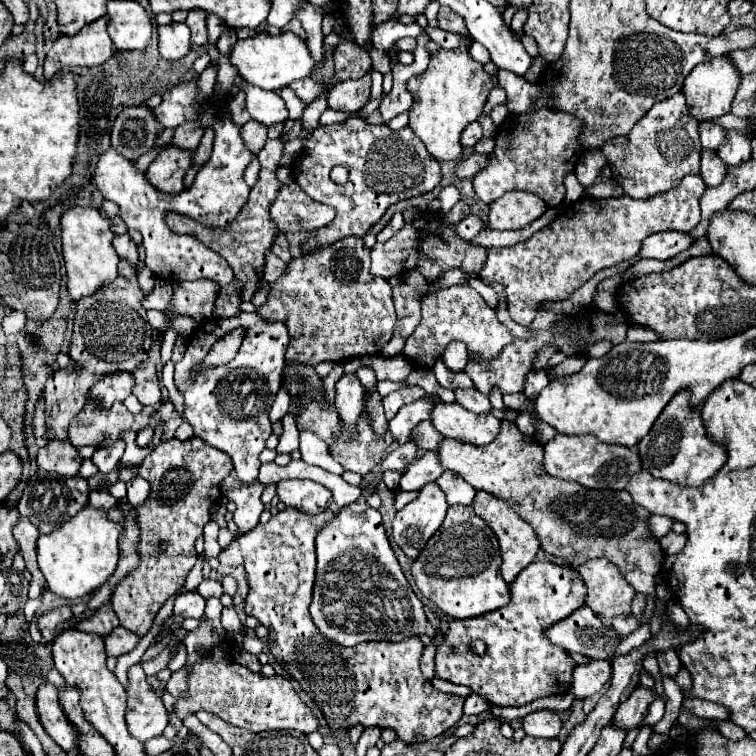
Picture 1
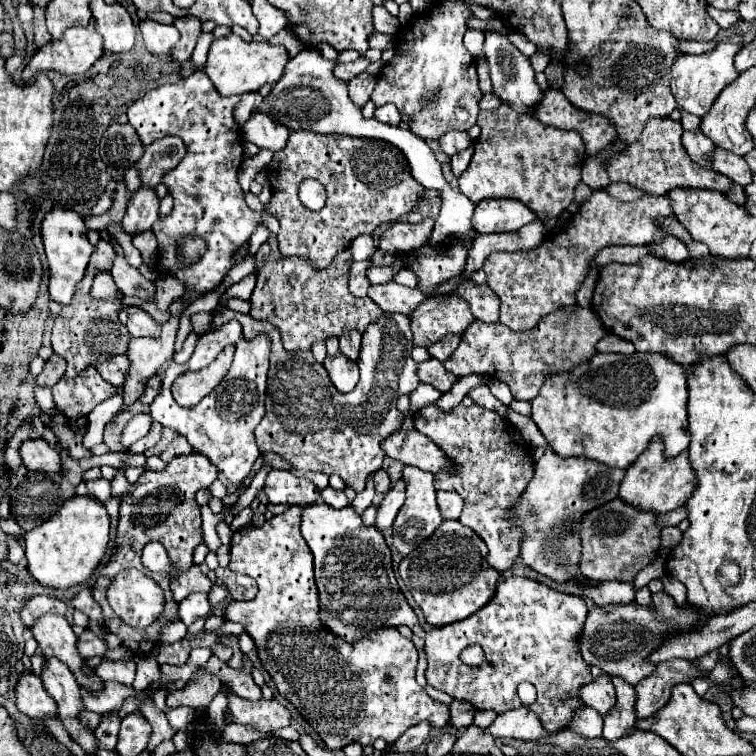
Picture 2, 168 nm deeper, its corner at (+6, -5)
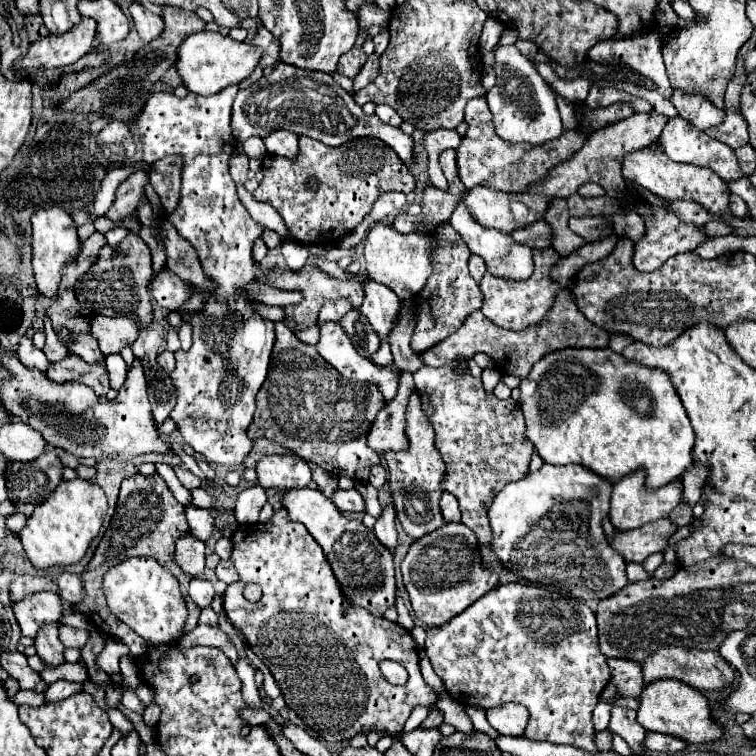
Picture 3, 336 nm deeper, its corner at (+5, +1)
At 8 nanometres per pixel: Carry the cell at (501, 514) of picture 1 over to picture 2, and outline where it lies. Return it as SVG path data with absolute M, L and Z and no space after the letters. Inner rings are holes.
M434 404L424 406L414 414L414 426L418 432L426 434L456 466L450 472L440 470L434 474L436 490L458 492L464 498L460 522L472 528L486 542L488 564L498 572L508 570L514 560L518 560L518 542L522 534L504 518L510 514L510 508L532 480L534 460L530 444L526 442L524 446L524 438L516 426L508 426L502 416L478 404L458 404L450 412L442 412Z

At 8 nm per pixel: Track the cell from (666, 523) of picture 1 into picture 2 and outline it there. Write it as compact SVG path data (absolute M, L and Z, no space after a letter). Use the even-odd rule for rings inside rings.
M682 506L682 508L676 508L676 510L672 510L672 512L658 514L656 520L658 520L658 524L660 524L662 528L666 528L666 526L676 526L676 524L680 524L686 516L688 516L688 510Z

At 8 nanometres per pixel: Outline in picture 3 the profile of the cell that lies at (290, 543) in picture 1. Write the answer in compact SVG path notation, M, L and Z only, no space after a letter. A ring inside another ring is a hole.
M285 508L277 510L267 524L241 524L233 532L231 542L231 562L237 568L239 578L247 578L263 586L263 596L259 602L249 602L243 598L241 582L227 586L223 594L223 610L229 622L247 636L253 652L267 664L287 706L295 710L295 714L323 740L345 742L355 734L369 734L373 730L397 736L415 706L433 708L437 704L439 696L421 678L419 654L413 636L403 626L389 622L387 618L375 618L365 608L349 606L341 598L341 590L337 590L337 580L325 562L321 546L309 538L305 526L289 522ZM381 660L395 660L405 666L409 672L407 684L391 686L379 672Z

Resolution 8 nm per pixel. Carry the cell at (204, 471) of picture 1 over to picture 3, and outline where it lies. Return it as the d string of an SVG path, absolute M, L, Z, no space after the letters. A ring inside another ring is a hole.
M135 474L135 476L127 478L127 480L123 480L121 492L119 492L119 502L117 502L115 514L111 518L111 524L105 530L105 536L101 538L101 542L99 542L99 546L95 550L95 556L87 564L85 572L81 574L81 580L83 580L83 586L85 586L85 602L77 604L75 610L87 614L101 634L115 636L123 644L127 644L129 652L133 656L143 656L149 650L151 644L147 644L139 634L135 634L129 626L125 626L107 608L105 596L101 592L101 578L103 578L103 574L111 566L123 562L125 558L131 558L131 556L149 556L149 558L155 558L161 566L167 566L169 572L177 578L181 594L183 594L183 600L187 602L187 612L189 612L187 622L185 622L187 624L185 632L191 632L197 626L197 618L199 618L201 610L197 610L197 606L193 606L193 602L187 596L189 578L181 576L181 570L177 570L177 566L173 566L173 546L187 532L189 532L189 524L187 524L187 518L185 518L185 508L175 500L173 492L169 490L169 486L165 484L165 480L159 474L153 474L153 476Z

